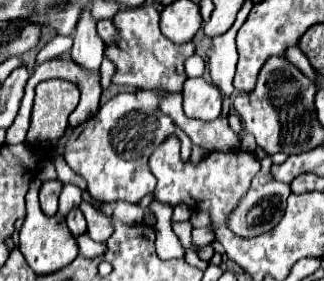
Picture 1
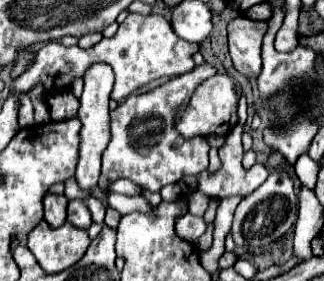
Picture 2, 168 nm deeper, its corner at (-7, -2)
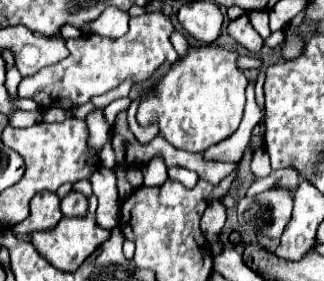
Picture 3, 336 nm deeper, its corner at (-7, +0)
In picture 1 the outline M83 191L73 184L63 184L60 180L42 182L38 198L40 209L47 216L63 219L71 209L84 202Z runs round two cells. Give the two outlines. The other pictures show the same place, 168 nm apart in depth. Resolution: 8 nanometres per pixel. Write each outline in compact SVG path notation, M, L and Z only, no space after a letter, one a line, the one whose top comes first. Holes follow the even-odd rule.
M60 180L42 182L38 198L40 209L45 215L56 216L58 213L58 199L63 185L63 182Z
M64 184L58 199L58 213L56 214L56 218L65 218L71 209L76 208L81 202L84 202L82 195L83 191L77 185Z

